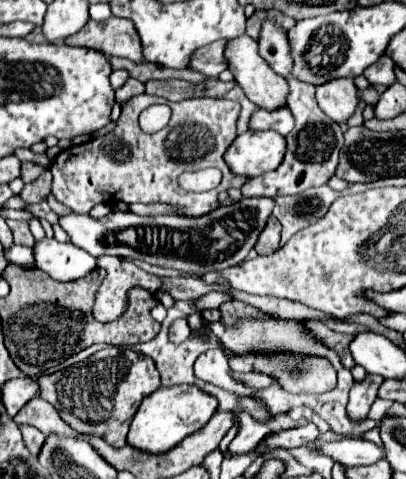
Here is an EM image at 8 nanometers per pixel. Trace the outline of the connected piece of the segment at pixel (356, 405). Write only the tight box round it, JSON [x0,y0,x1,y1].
[347,375,383,421]

